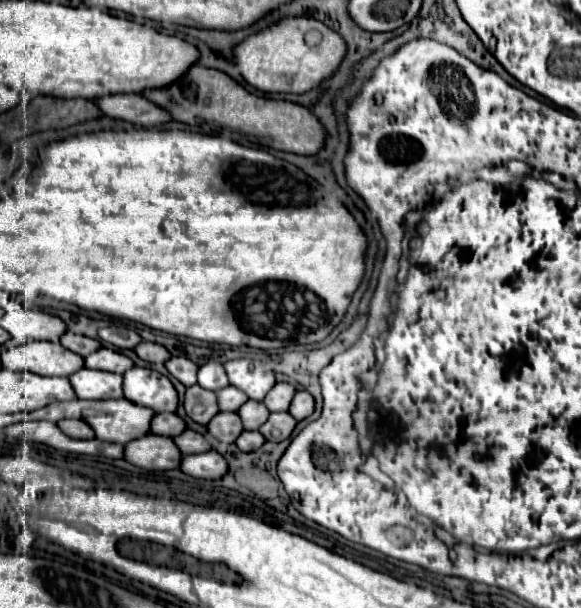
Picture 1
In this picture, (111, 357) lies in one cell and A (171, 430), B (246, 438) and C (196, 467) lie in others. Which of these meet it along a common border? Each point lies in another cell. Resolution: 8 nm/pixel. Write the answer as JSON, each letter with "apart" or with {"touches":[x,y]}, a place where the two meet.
{"A":"apart","B":"apart","C":"apart"}

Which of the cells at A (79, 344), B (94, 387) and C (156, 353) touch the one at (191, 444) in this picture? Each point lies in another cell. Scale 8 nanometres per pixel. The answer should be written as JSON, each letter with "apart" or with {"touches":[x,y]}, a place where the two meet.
{"A":"apart","B":"apart","C":"apart"}

